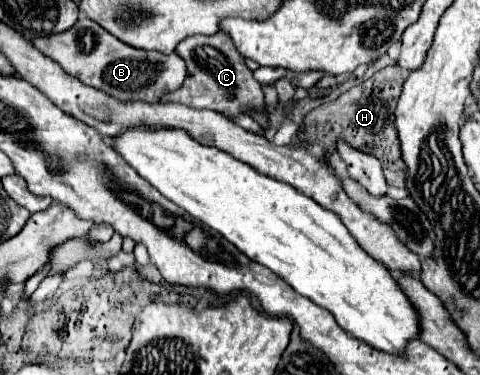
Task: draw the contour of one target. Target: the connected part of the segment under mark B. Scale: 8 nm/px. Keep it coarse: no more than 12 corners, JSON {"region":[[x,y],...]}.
{"region":[[85,16],[31,42],[83,84],[159,102],[181,88],[175,52],[129,48]]}

